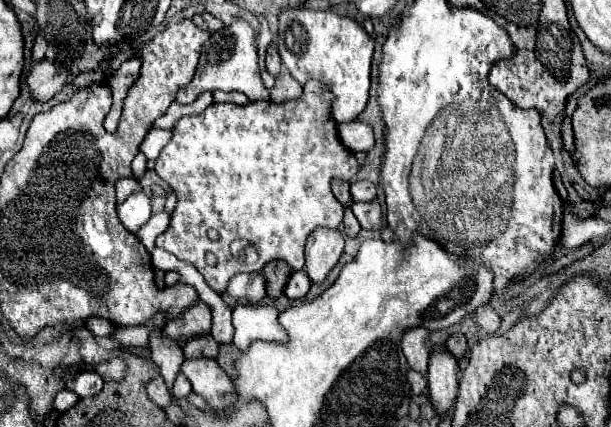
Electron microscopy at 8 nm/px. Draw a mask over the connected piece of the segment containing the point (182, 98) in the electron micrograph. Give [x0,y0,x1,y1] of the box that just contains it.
[177,18,271,104]

